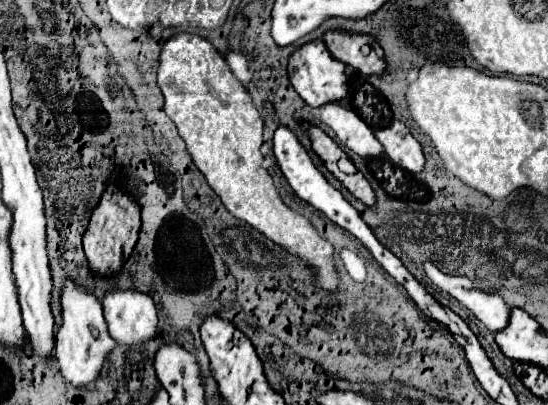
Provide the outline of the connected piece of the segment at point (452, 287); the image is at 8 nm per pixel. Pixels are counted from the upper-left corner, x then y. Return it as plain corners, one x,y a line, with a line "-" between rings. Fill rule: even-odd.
431,262
425,264
425,274
429,280
443,292
451,294
455,300
459,300
465,308
469,308
487,328
489,332
499,332
509,324
511,308
503,302
501,296
489,294
483,290
475,290
471,286
469,278
463,276
447,276
439,268
435,268

